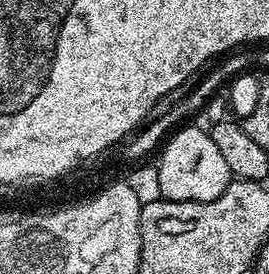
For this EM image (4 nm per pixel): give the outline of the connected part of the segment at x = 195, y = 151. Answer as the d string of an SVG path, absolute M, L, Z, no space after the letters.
M185 126L175 129L161 143L158 162L156 161L161 197L168 202L216 200L216 196L224 193L232 181L228 164L209 132L198 126Z

